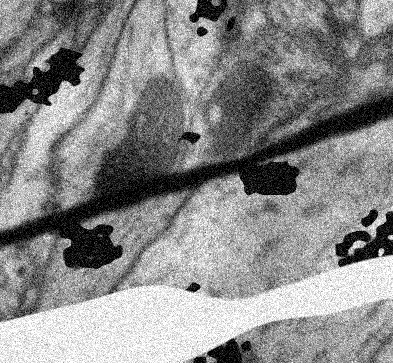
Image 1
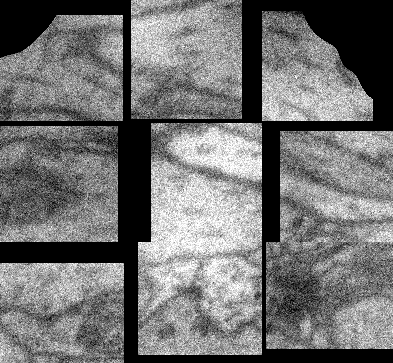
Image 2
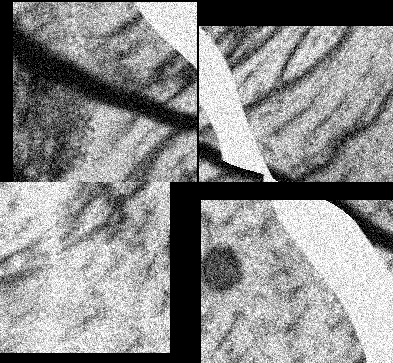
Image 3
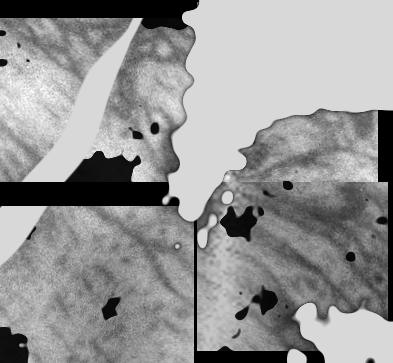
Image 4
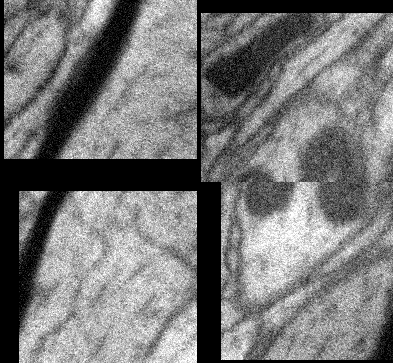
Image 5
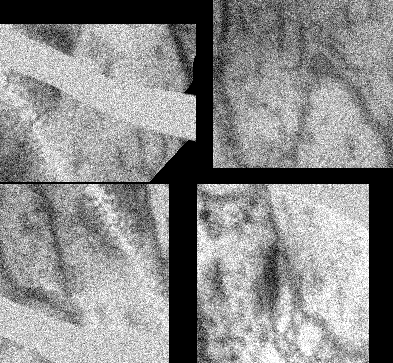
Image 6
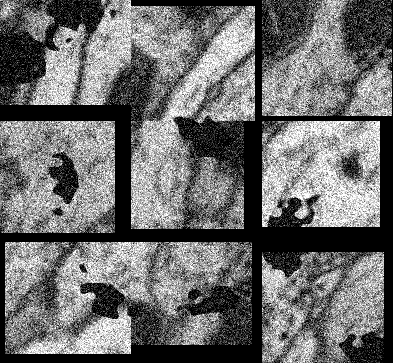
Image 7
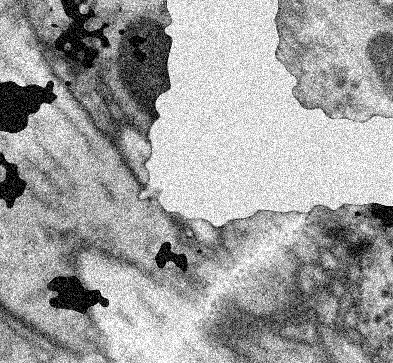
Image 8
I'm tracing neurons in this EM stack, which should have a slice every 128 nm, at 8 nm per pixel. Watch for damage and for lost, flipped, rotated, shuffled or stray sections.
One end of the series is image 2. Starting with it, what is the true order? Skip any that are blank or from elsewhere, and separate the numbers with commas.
2, 8, 6, 7, 1, 4, 5, 3

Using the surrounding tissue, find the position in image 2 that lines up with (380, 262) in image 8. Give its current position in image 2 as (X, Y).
(331, 290)

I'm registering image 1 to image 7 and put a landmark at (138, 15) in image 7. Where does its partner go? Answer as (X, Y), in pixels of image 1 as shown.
(299, 28)

